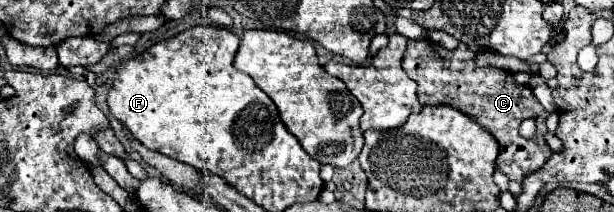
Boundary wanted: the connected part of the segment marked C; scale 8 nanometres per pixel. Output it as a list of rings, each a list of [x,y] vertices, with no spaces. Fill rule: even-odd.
[[[410,40],[406,58],[402,62],[406,74],[414,78],[418,84],[418,100],[420,104],[448,104],[454,108],[460,108],[462,112],[470,114],[482,128],[486,128],[500,144],[500,156],[496,160],[496,170],[504,172],[510,180],[522,182],[524,176],[530,172],[542,168],[546,160],[550,158],[552,150],[548,148],[544,134],[548,112],[544,106],[534,98],[532,90],[528,86],[522,86],[514,80],[514,76],[506,70],[488,66],[478,68],[474,64],[474,52],[468,50],[466,44],[460,44],[458,50],[450,52],[430,40]],[[534,118],[536,120],[536,134],[532,138],[522,138],[518,128],[522,120]]]

